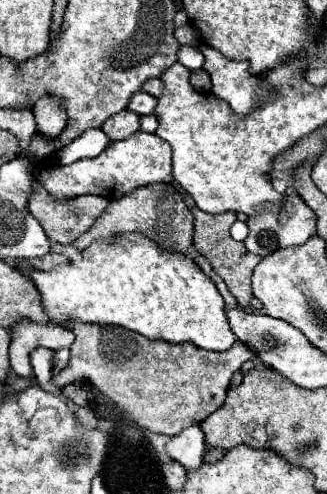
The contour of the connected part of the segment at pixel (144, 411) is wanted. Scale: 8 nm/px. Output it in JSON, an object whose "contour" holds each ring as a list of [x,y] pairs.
{"contour":[[[72,321],[74,347],[68,367],[54,377],[62,389],[74,381],[88,379],[108,395],[142,429],[162,435],[178,435],[190,425],[200,425],[226,399],[230,377],[254,353],[240,341],[228,351],[206,351],[192,343],[166,343],[148,339],[116,325],[92,325]]]}

